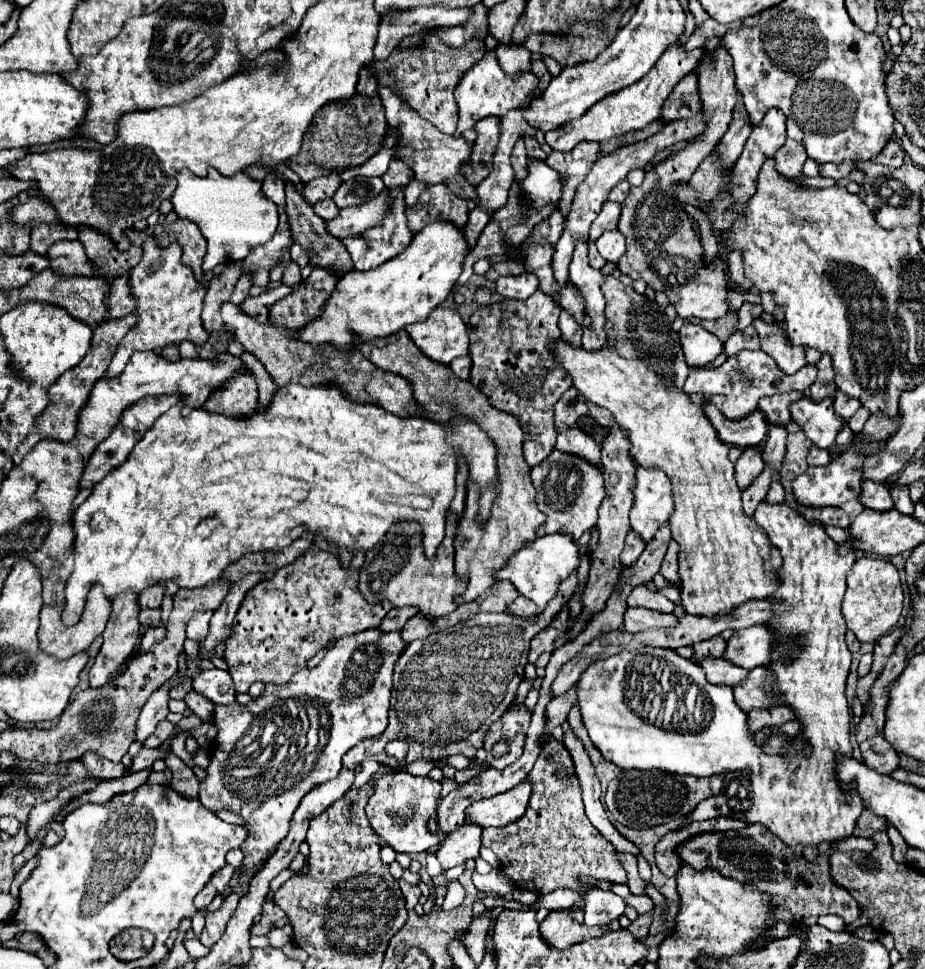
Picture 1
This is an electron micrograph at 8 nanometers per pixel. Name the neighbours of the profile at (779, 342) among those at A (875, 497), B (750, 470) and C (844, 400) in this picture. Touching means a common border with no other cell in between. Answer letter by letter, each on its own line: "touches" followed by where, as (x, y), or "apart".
A: apart
B: apart
C: apart

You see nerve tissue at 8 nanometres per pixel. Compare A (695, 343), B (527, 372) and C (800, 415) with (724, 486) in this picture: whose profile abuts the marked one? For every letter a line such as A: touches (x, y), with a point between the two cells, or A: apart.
A: touches (682, 349)
B: touches (558, 363)
C: apart

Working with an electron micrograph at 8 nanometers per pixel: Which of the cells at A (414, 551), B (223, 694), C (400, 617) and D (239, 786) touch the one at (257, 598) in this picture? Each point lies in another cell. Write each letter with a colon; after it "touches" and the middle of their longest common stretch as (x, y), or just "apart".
A: touches (364, 597)
B: touches (232, 680)
C: touches (384, 617)
D: touches (289, 682)

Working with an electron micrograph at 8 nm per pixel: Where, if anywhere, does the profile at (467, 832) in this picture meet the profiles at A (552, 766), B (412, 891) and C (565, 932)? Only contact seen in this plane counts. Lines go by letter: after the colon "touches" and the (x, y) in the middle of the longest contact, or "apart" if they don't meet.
A: touches (481, 837)
B: apart
C: apart

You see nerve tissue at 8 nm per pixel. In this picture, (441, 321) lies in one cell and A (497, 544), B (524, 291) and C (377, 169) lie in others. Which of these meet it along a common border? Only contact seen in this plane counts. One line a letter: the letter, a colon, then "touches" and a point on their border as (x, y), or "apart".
A: touches (421, 350)
B: apart
C: apart

